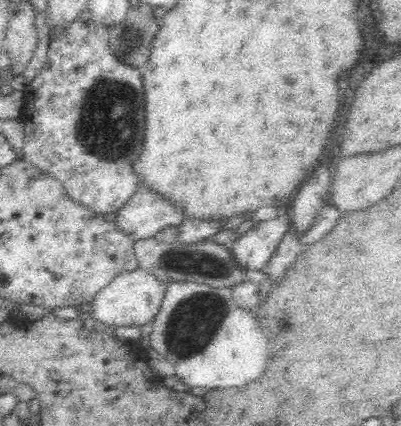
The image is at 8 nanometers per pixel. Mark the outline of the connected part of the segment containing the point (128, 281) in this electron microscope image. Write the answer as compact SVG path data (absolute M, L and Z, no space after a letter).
M137 268L133 272L125 272L104 286L93 300L92 317L108 327L143 326L154 320L161 310L168 291L167 281L148 271Z

